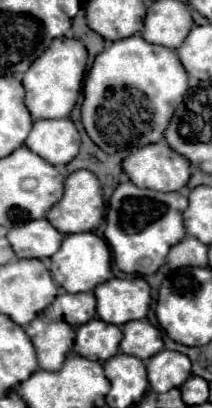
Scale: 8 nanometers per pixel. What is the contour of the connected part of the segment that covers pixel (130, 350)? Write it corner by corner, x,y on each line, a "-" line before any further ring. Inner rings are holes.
148,320
126,322
122,326
122,332
124,332
124,338
120,342
120,350
140,360
148,360
152,354
160,352
164,346
160,338
160,330
154,328

